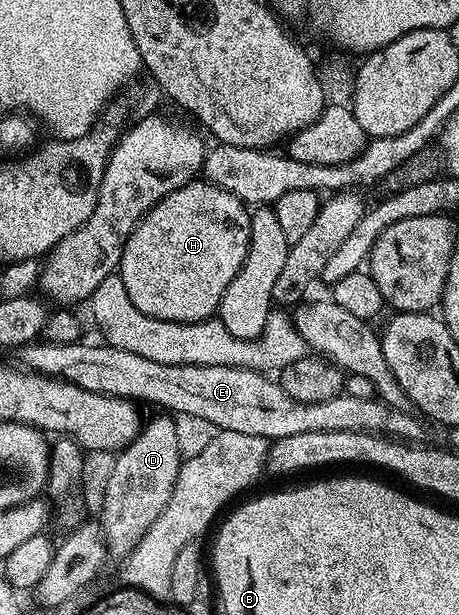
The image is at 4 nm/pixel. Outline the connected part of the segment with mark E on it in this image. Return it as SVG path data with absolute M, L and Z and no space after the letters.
M35 341L21 347L19 354L22 359L20 362L32 372L60 377L95 393L126 397L128 400L137 400L141 403L153 401L157 405L164 405L167 408L164 410L174 411L179 415L187 413L189 416L211 419L221 430L241 431L245 435L261 435L268 439L301 435L301 431L337 431L338 429L365 429L380 435L390 435L392 438L402 439L408 443L418 442L422 438L419 436L423 433L423 425L414 417L416 416L414 412L406 413L405 410L399 409L400 407L392 407L379 399L374 401L371 397L340 395L325 399L324 402L295 401L292 394L284 389L278 380L270 381L272 378L266 372L243 369L241 366L166 365L106 343L95 345L87 341L67 344Z

